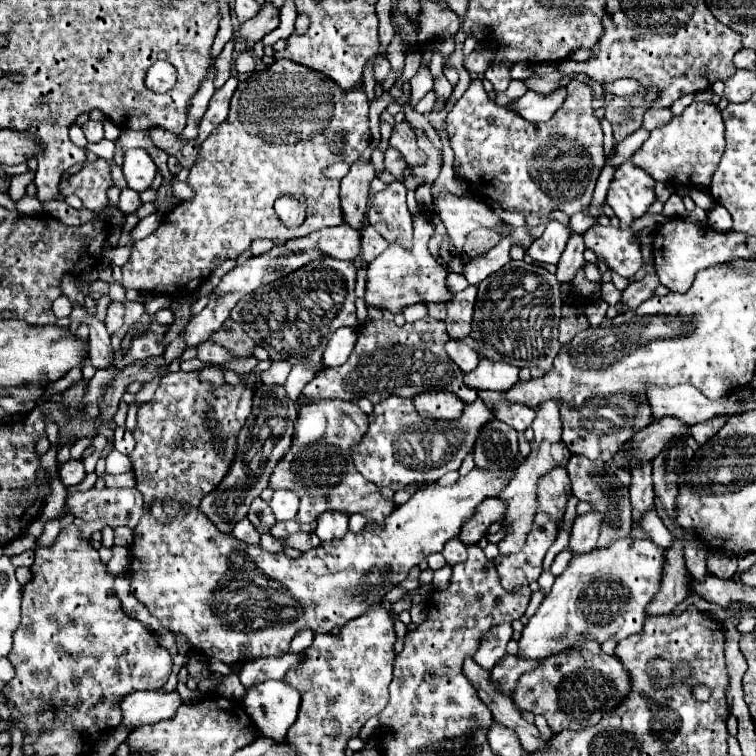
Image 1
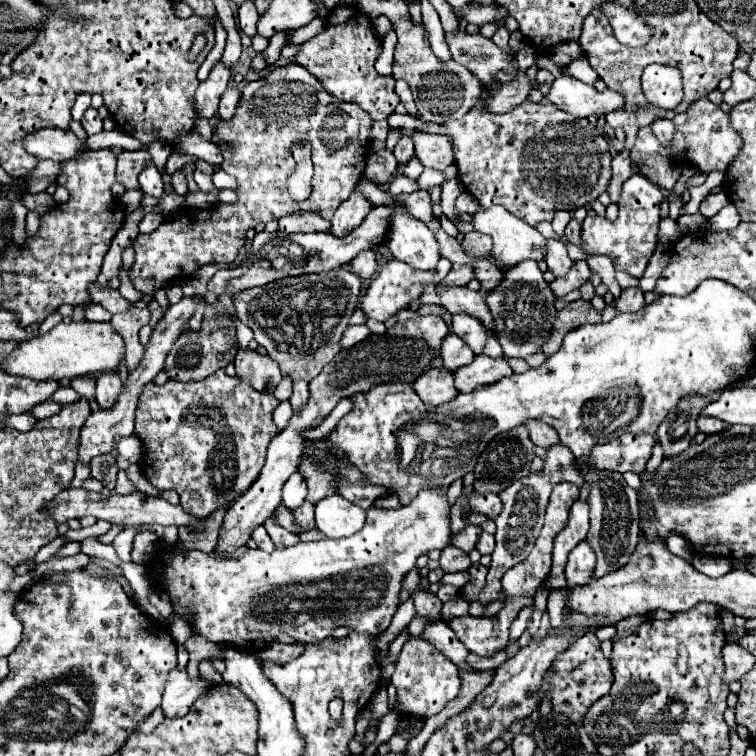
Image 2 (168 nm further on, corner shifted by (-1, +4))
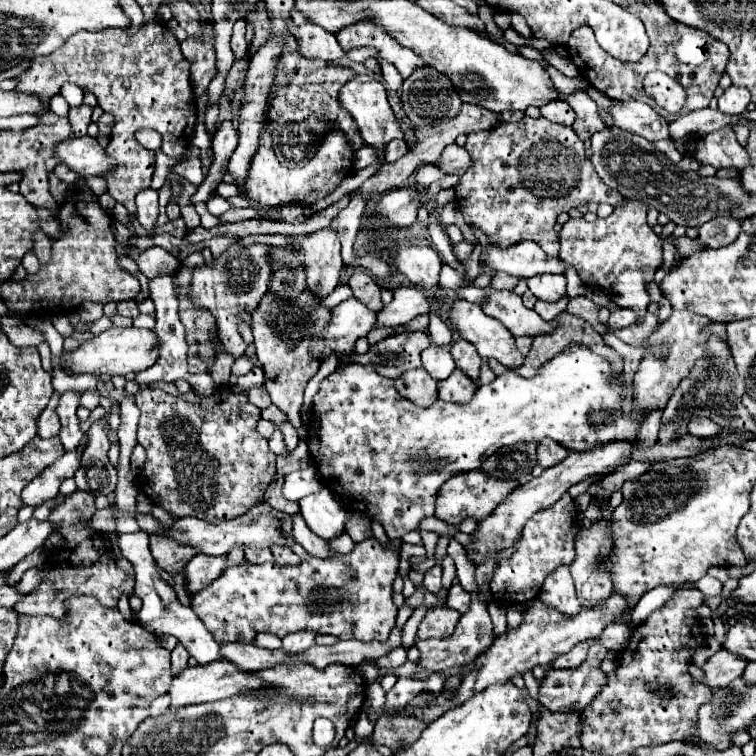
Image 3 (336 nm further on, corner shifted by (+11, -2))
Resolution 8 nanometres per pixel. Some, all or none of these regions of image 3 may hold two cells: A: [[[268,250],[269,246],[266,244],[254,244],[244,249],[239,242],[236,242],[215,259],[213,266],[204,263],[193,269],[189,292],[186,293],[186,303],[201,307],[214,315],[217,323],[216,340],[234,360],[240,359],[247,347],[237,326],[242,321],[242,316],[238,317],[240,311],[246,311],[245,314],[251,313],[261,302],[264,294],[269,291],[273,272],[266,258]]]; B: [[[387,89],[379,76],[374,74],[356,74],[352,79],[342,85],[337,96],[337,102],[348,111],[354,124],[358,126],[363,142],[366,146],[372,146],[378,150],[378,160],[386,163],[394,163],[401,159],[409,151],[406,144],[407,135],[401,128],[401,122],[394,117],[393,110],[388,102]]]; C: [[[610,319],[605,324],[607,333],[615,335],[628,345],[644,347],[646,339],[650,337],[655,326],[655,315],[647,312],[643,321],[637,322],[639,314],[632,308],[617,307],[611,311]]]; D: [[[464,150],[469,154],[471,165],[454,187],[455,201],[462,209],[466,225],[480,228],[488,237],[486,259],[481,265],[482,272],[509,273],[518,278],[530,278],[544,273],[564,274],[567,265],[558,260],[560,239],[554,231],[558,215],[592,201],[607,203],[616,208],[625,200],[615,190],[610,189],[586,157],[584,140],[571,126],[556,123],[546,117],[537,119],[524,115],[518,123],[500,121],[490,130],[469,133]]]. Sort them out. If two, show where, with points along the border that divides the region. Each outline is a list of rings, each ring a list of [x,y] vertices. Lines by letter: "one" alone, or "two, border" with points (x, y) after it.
A: one
B: two, border (405, 138), (393, 138), (387, 144), (382, 154), (384, 160)
C: two, border (636, 322), (624, 327), (614, 328), (606, 324)
D: two, border (490, 242), (508, 246), (520, 239), (533, 240), (549, 256), (557, 260)

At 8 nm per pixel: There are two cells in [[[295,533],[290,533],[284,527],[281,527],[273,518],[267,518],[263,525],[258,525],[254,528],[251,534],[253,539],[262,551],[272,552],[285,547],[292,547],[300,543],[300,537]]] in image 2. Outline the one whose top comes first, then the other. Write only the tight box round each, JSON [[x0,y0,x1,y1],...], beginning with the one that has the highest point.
[[263,518,301,549],[251,525,277,552]]

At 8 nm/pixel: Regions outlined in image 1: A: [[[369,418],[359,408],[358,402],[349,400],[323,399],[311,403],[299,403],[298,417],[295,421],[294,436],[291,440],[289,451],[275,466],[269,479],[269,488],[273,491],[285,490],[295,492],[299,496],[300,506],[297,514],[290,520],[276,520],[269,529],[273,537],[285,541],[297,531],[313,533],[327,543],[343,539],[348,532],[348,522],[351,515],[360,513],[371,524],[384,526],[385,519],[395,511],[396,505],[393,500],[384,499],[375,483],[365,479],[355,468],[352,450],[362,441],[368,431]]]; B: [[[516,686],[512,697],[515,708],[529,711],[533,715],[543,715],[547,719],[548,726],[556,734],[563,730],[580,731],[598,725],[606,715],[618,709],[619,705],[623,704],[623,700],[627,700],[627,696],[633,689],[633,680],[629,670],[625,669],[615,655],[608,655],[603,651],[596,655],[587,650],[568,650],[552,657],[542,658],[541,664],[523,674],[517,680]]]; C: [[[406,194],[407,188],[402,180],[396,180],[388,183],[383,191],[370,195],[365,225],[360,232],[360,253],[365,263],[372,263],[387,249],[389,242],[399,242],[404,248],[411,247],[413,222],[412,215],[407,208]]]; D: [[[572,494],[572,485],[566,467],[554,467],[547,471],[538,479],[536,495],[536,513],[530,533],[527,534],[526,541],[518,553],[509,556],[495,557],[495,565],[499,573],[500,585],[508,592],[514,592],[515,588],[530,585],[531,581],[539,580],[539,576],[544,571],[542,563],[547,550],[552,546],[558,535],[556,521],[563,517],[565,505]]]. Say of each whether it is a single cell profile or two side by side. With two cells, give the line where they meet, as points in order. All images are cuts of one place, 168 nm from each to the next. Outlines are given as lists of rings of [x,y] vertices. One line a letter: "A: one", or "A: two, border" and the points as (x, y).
A: two, border (348, 518), (338, 511), (323, 512), (318, 517), (315, 531)
B: one
C: two, border (365, 225), (373, 227), (388, 242)
D: one

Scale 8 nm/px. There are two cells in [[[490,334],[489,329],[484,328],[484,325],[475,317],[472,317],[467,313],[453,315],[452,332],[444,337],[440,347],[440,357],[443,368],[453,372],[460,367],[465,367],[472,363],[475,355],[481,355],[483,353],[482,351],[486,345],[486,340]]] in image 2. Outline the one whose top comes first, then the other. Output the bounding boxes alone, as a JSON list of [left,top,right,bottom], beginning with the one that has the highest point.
[[452,313,491,355],[440,332,475,372]]

